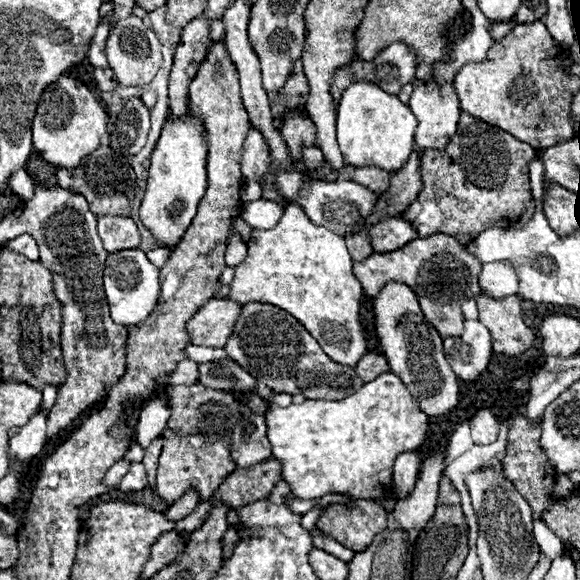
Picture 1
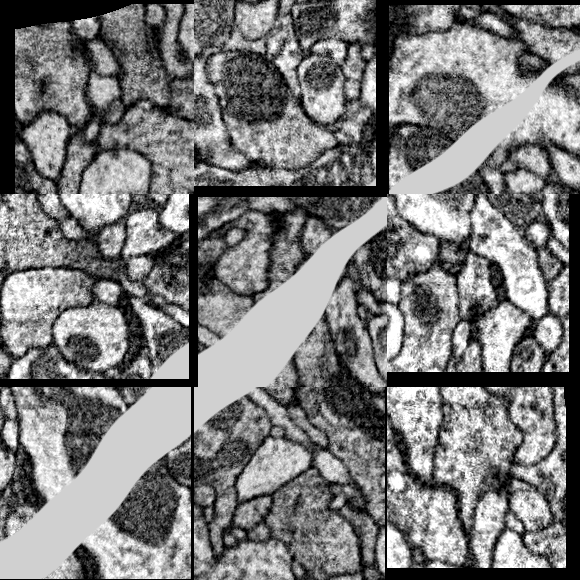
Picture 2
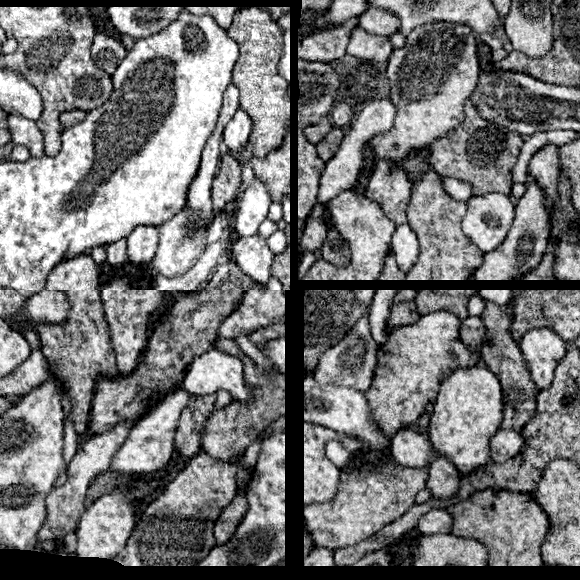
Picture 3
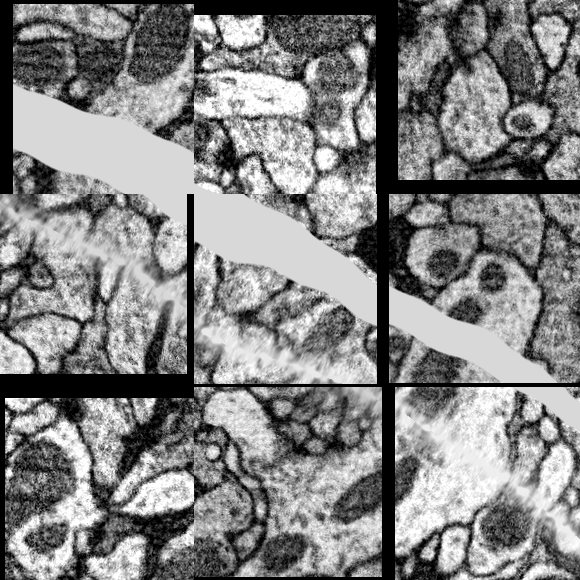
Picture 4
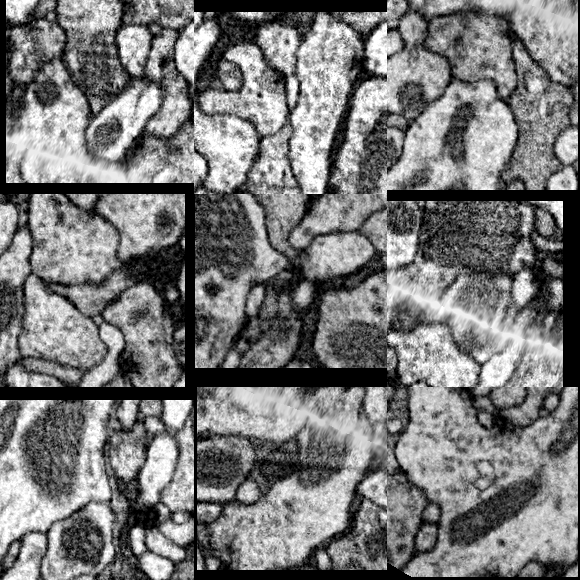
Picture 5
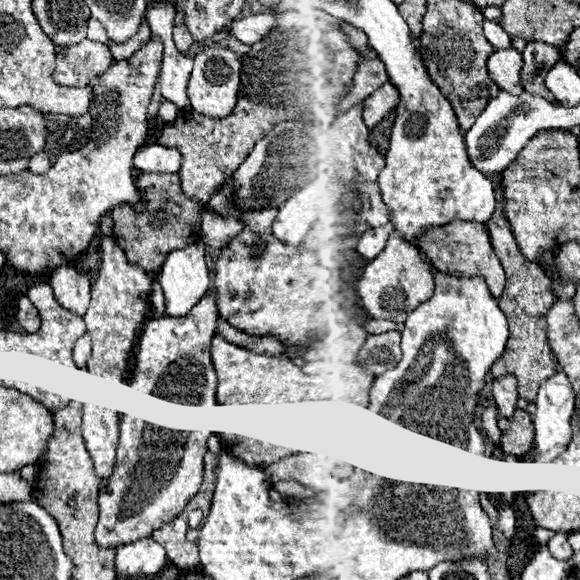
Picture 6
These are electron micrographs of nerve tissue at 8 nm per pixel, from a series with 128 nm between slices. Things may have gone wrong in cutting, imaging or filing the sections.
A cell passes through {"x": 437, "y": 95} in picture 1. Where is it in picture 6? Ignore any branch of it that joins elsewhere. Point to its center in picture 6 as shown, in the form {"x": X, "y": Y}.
{"x": 505, "y": 67}

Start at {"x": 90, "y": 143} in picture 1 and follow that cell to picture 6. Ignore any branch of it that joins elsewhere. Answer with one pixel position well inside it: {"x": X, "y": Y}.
{"x": 40, "y": 221}

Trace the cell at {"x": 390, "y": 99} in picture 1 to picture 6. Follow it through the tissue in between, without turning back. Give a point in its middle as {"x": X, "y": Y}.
{"x": 429, "y": 180}

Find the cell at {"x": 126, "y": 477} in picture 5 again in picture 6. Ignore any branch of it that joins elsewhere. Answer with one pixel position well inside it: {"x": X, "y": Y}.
{"x": 519, "y": 433}

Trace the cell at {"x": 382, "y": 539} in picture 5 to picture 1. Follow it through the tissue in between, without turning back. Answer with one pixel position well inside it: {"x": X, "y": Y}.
{"x": 106, "y": 180}

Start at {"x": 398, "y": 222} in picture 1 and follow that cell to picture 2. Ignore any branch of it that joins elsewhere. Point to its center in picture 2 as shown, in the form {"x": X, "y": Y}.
{"x": 108, "y": 292}

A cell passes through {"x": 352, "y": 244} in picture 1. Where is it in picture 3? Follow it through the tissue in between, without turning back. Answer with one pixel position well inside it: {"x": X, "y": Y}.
{"x": 55, "y": 43}

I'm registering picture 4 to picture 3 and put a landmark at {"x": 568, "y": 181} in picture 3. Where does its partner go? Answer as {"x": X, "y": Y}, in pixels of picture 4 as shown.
{"x": 276, "y": 171}

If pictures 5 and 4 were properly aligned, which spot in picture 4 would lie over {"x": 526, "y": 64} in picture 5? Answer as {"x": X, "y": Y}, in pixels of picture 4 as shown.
{"x": 551, "y": 225}

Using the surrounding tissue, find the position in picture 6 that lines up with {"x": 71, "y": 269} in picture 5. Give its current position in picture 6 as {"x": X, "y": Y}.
{"x": 262, "y": 311}

